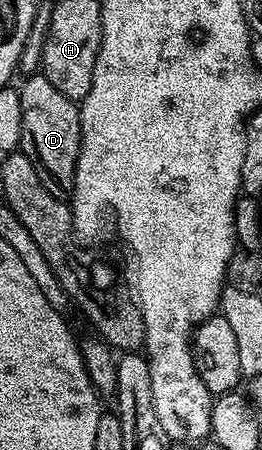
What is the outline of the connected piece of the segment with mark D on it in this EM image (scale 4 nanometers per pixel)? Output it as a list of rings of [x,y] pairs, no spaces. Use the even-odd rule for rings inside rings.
[[[30,75],[25,80],[18,89],[20,112],[24,119],[20,151],[28,163],[32,163],[40,183],[48,187],[49,193],[63,199],[73,198],[76,163],[82,142],[79,106],[70,101],[68,95],[60,95],[60,91],[56,91],[44,76]]]

